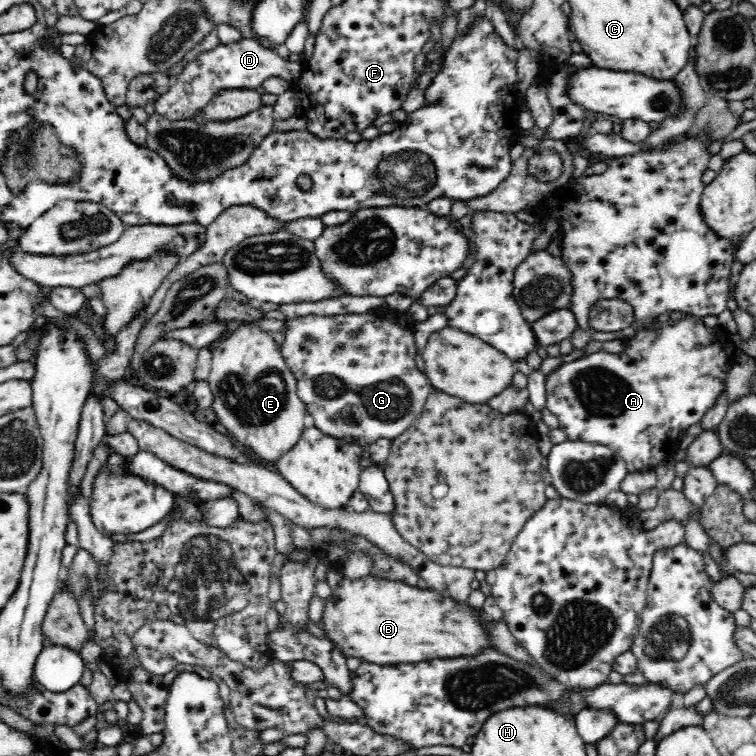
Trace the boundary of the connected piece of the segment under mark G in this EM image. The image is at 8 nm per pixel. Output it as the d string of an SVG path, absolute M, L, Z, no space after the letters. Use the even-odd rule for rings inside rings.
M372 312L334 315L306 314L286 317L281 329L284 341L279 346L282 358L296 379L296 395L306 406L309 423L326 436L354 443L362 448L376 440L394 441L415 422L424 410L430 392L425 373L418 368L418 345L414 334L396 319L379 319Z

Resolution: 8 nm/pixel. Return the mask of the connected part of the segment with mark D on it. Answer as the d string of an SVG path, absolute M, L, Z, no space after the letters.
M253 36L240 38L238 42L218 45L214 50L200 54L181 74L173 78L168 92L152 101L151 108L168 120L186 120L211 101L216 91L225 88L255 89L270 76L279 76L292 83L299 77L302 68L303 63L290 64L280 56L278 48L264 41Z

